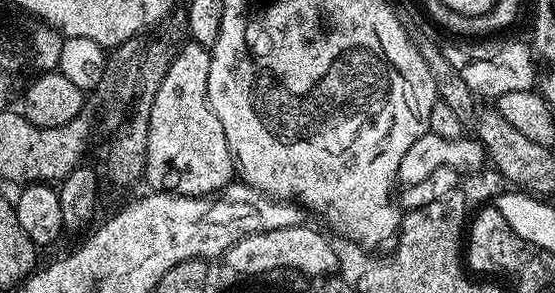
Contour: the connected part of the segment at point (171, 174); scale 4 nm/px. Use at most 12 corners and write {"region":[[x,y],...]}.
{"region":[[182,45],[155,95],[144,180],[204,197],[235,166],[207,95]]}

